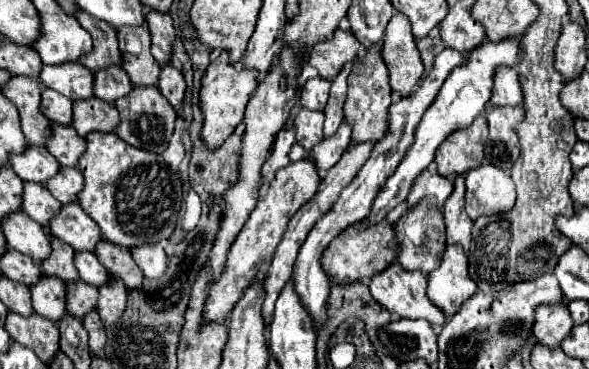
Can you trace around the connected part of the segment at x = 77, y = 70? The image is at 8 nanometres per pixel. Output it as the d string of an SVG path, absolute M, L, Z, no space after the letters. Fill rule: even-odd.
M61 63L57 67L43 65L41 83L69 97L71 101L93 97L93 73L81 63Z

